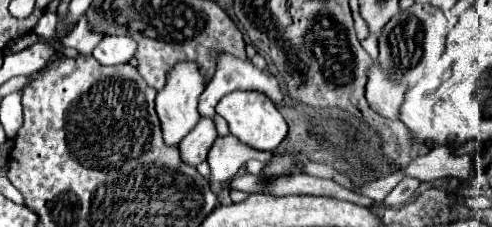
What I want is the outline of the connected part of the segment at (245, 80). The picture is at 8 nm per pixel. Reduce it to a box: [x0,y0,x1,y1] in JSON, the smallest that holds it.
[200,55,284,117]

